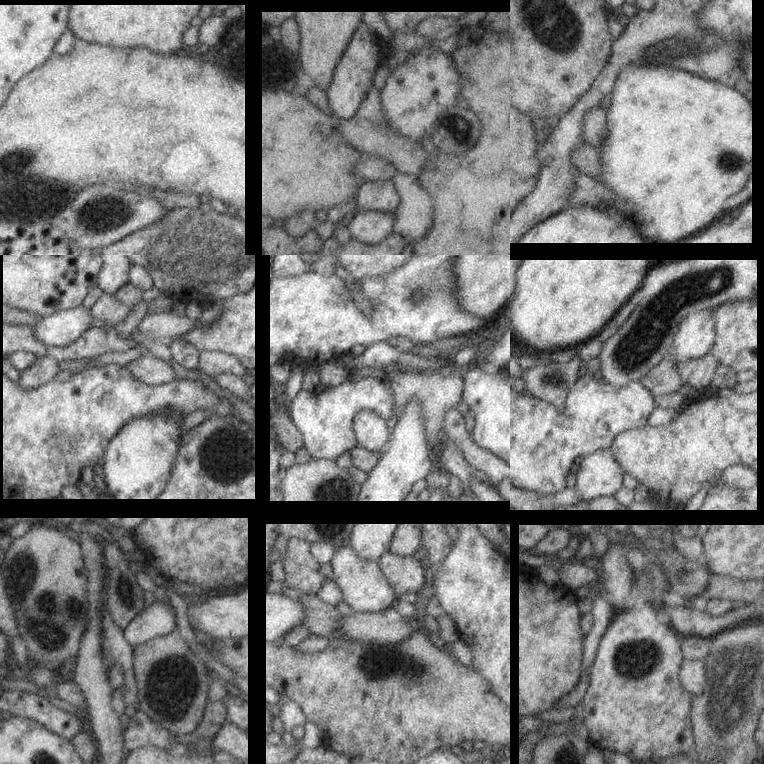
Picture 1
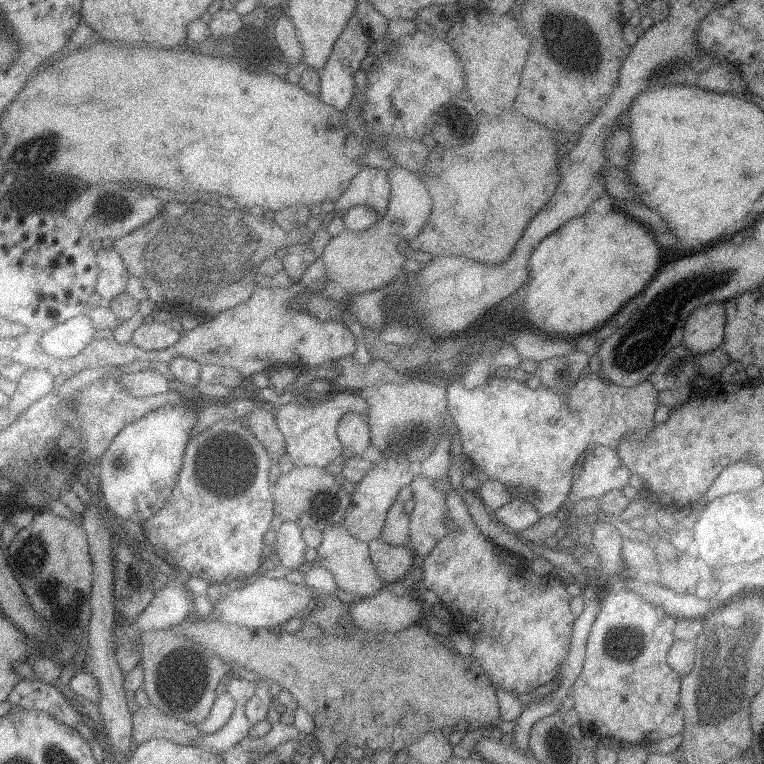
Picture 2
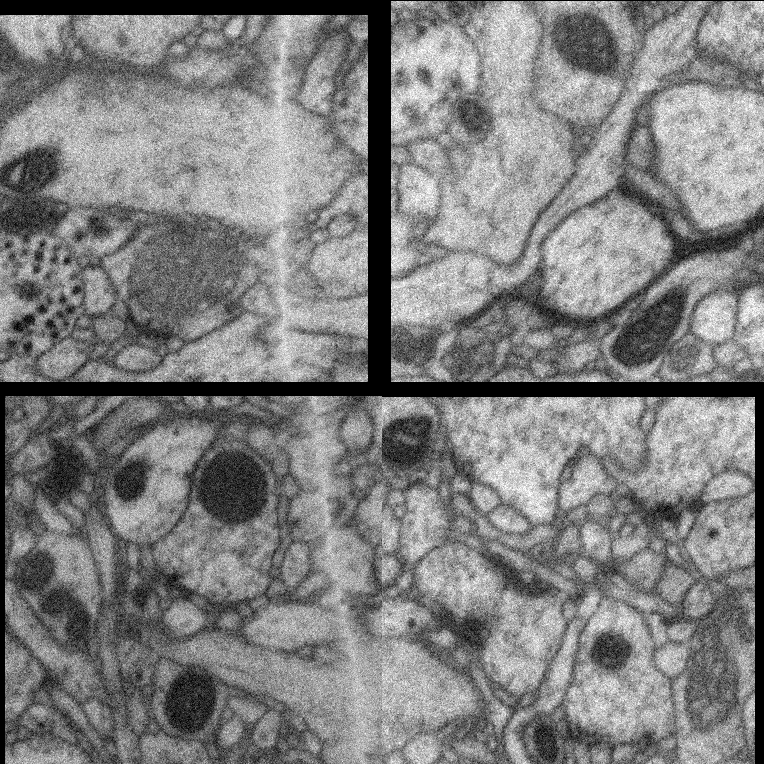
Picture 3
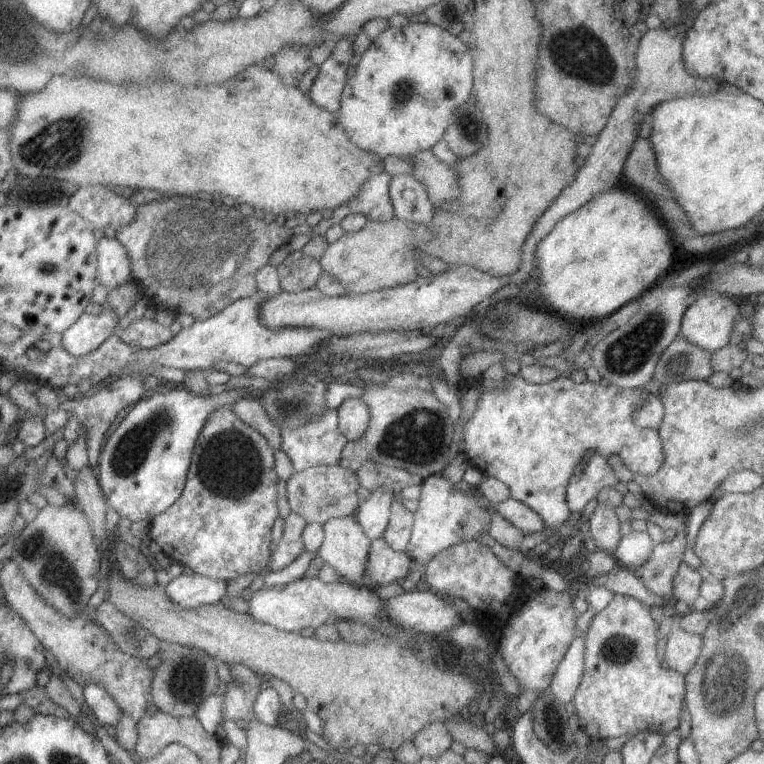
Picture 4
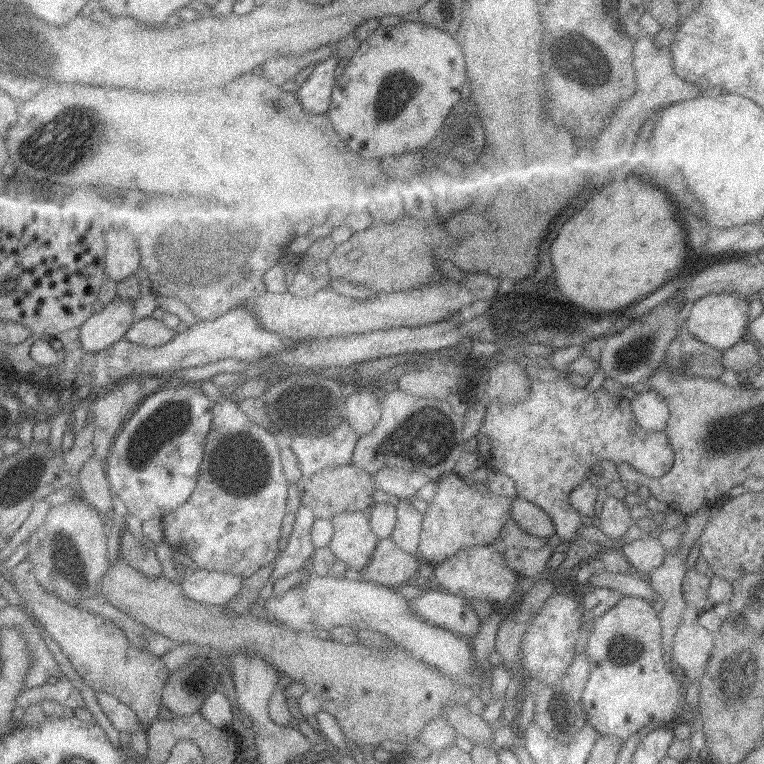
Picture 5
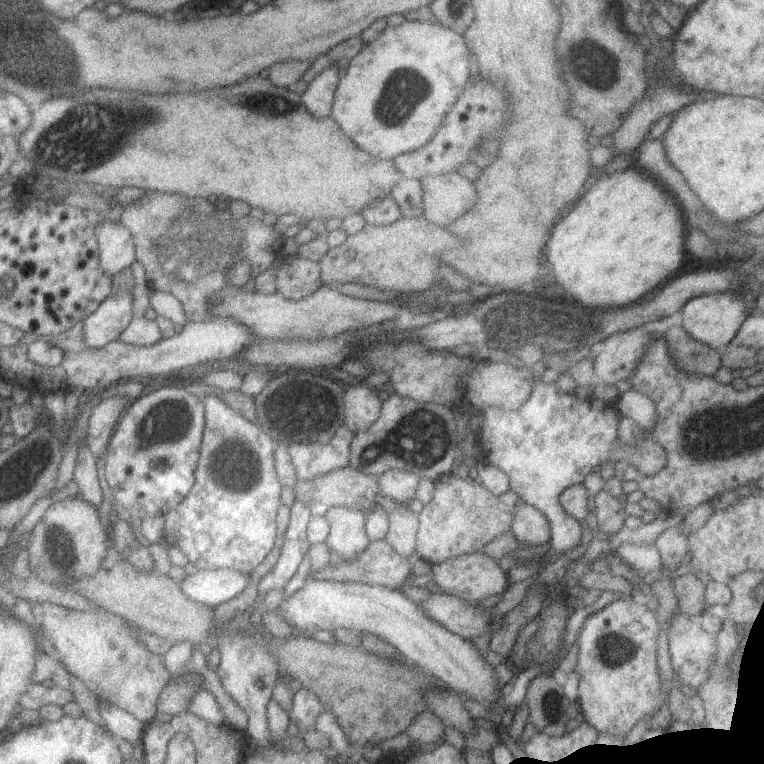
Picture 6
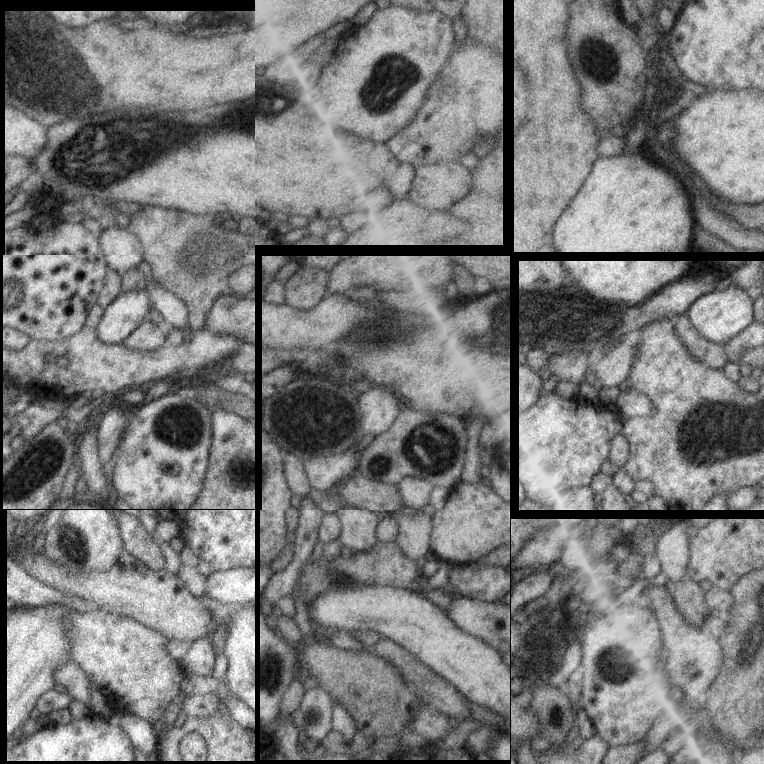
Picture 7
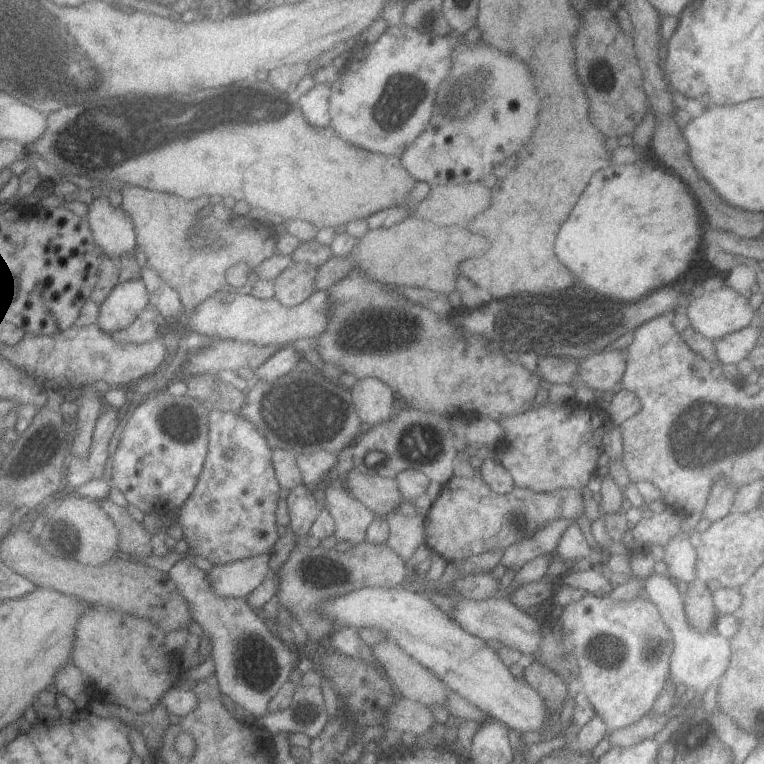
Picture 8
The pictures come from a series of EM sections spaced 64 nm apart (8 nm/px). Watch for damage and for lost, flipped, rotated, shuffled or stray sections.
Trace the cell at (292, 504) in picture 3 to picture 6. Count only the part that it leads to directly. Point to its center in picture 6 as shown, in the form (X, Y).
(347, 487)

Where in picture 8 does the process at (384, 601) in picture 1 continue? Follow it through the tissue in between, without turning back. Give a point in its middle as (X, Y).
(352, 517)

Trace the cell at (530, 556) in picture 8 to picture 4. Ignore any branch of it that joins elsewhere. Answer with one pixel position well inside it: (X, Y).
(520, 515)

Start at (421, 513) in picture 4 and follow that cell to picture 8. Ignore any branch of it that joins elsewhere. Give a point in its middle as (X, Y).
(468, 518)

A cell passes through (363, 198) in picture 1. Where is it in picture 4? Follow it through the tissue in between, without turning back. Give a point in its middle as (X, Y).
(374, 201)

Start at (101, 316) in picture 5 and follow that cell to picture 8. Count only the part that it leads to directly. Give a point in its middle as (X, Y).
(129, 299)

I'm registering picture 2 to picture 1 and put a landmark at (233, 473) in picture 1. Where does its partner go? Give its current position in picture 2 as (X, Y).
(231, 484)

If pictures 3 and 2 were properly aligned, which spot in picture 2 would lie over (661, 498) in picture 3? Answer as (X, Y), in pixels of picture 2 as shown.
(671, 493)

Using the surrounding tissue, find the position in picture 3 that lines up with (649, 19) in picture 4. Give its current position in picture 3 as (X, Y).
(657, 11)

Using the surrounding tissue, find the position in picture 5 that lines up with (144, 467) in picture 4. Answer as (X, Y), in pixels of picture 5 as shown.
(151, 467)

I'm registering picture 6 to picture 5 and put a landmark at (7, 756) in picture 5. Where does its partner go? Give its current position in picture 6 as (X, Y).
(0, 756)

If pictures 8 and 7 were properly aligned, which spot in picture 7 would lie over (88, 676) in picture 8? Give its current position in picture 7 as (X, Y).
(98, 679)

